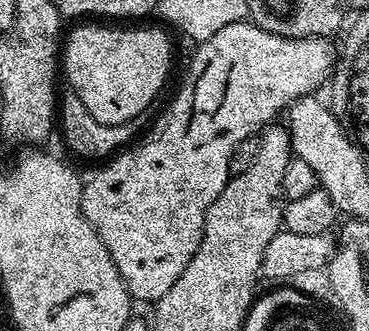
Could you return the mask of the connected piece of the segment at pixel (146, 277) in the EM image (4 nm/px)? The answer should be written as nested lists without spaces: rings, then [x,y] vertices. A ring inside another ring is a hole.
[[[252,22],[223,26],[223,30],[219,30],[219,34],[211,34],[211,38],[200,41],[196,45],[197,53],[194,54],[193,61],[189,64],[189,73],[186,74],[185,81],[182,82],[181,89],[177,92],[177,97],[170,102],[169,109],[158,120],[155,120],[158,136],[153,136],[150,140],[142,139],[140,142],[116,153],[112,159],[98,167],[101,169],[90,180],[86,179],[84,181],[81,190],[83,214],[87,218],[87,222],[91,222],[91,226],[99,234],[103,246],[107,246],[107,250],[123,278],[125,288],[134,301],[149,300],[149,302],[156,302],[159,298],[163,298],[163,294],[167,294],[167,290],[171,290],[171,286],[175,286],[179,274],[183,274],[183,270],[187,270],[187,262],[191,262],[191,258],[199,246],[201,232],[205,228],[207,210],[211,206],[211,202],[215,202],[215,198],[219,198],[223,186],[229,181],[229,163],[231,162],[233,148],[249,136],[257,136],[266,126],[272,125],[276,121],[273,119],[277,115],[280,117],[283,110],[288,109],[293,101],[300,99],[302,96],[314,95],[317,92],[316,88],[324,80],[326,83],[330,79],[335,67],[335,48],[333,52],[333,48],[329,44],[332,43],[328,39],[319,36],[312,36],[306,40],[292,40],[286,36],[271,34]]]

